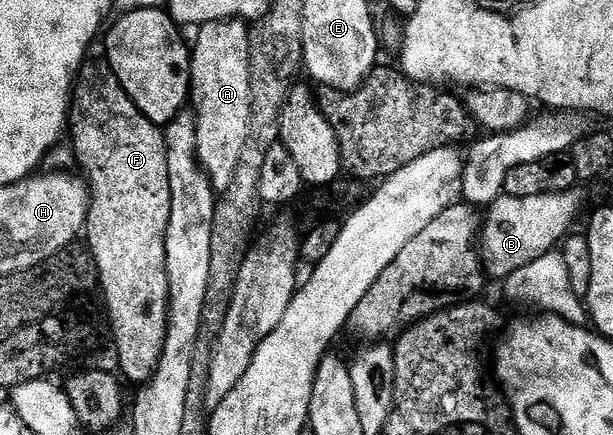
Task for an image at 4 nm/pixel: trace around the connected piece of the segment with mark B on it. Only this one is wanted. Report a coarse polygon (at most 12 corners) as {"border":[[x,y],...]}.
{"border":[[574,189],[487,206],[491,280],[508,276],[567,238]]}

